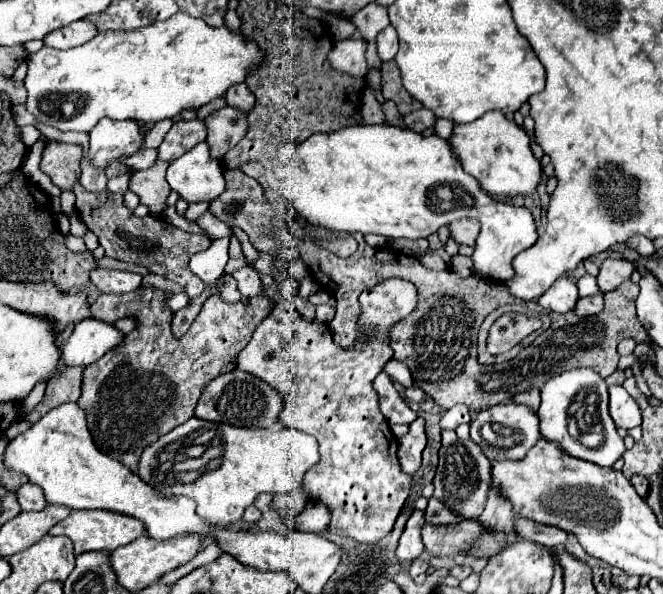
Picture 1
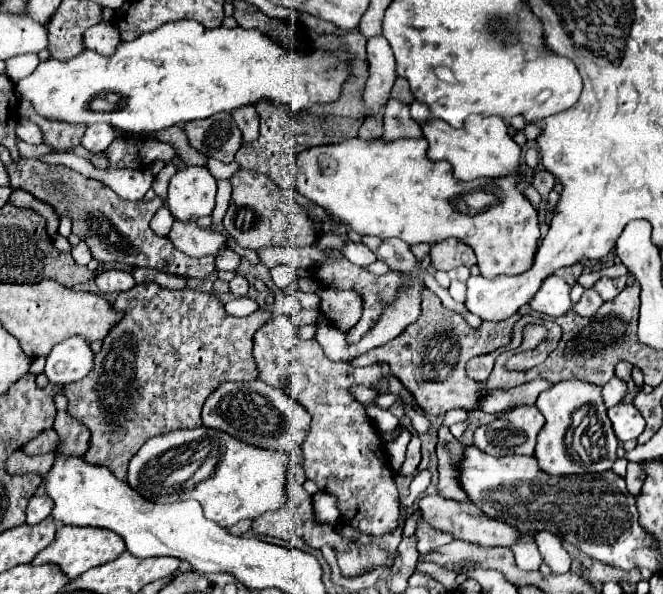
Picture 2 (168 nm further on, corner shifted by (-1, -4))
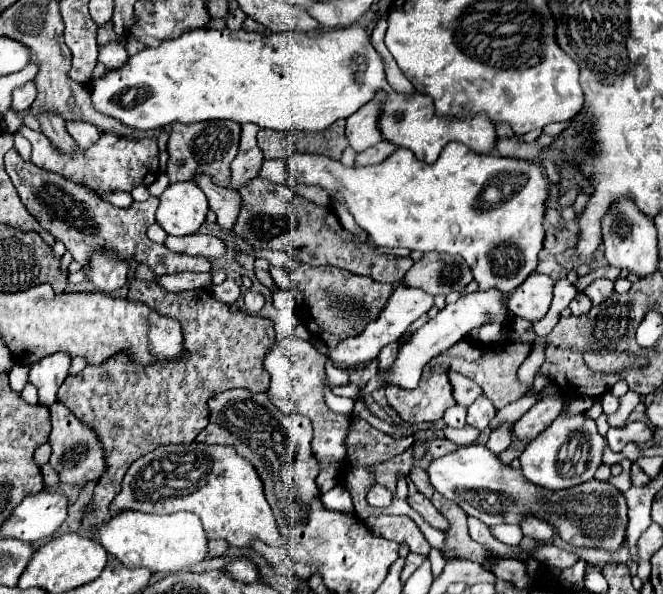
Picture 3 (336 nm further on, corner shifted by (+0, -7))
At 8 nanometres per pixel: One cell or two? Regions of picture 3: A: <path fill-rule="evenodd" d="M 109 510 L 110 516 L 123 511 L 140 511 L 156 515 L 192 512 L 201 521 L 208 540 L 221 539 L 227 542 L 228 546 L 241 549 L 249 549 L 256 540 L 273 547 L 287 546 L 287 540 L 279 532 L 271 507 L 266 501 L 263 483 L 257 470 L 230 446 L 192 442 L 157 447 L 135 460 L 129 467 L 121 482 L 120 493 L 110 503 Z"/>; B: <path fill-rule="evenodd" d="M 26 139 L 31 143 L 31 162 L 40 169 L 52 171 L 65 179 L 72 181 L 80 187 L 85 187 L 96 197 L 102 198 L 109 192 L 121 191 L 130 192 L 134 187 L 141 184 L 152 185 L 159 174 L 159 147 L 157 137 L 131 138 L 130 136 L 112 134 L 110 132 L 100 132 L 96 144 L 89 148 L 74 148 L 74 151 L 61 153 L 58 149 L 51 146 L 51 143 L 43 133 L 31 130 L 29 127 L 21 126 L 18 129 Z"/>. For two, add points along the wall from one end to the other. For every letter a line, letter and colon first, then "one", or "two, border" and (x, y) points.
A: one
B: one

